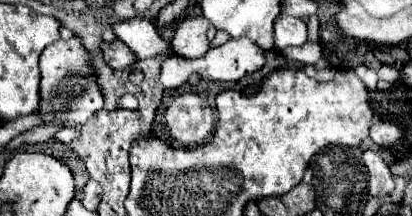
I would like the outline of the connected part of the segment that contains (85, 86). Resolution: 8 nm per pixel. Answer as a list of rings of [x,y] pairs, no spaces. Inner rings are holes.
[[[74,35],[72,39],[64,41],[58,39],[56,43],[48,45],[40,55],[40,107],[38,117],[42,125],[50,123],[64,123],[64,125],[82,125],[90,121],[102,107],[104,95],[98,87],[98,79],[90,67],[90,53],[84,47],[82,39]]]

